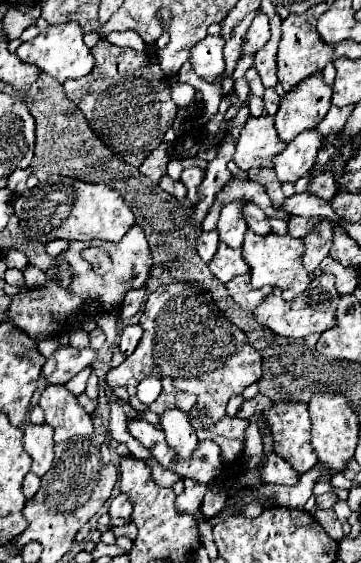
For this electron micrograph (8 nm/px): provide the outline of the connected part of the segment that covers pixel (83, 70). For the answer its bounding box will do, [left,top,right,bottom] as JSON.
[17,22,93,84]

